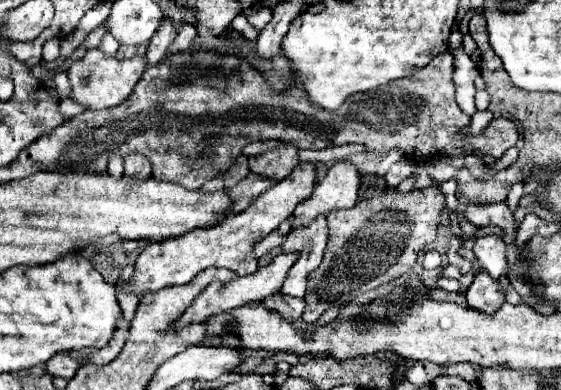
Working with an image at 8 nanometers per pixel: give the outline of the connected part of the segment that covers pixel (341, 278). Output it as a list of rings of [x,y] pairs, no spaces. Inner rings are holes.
[[[430,186],[424,190],[412,190],[404,196],[394,190],[386,190],[370,200],[358,202],[350,210],[328,214],[328,244],[322,264],[312,272],[312,276],[308,276],[304,320],[316,322],[330,306],[344,306],[358,294],[410,272],[418,252],[436,238],[444,204],[444,194],[436,186]]]

